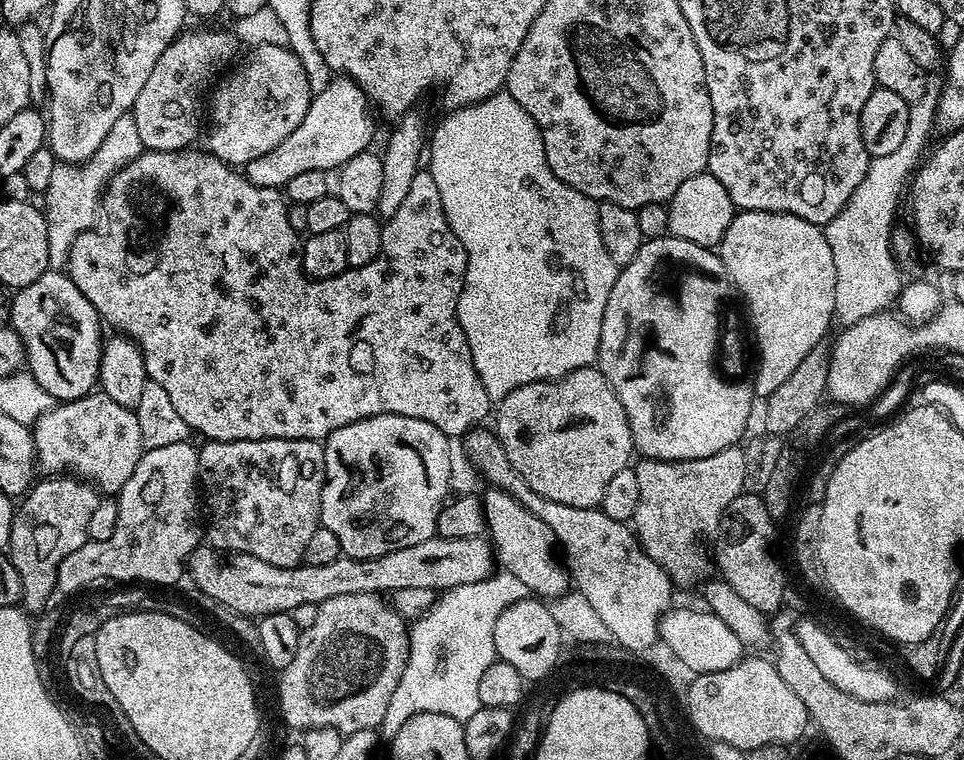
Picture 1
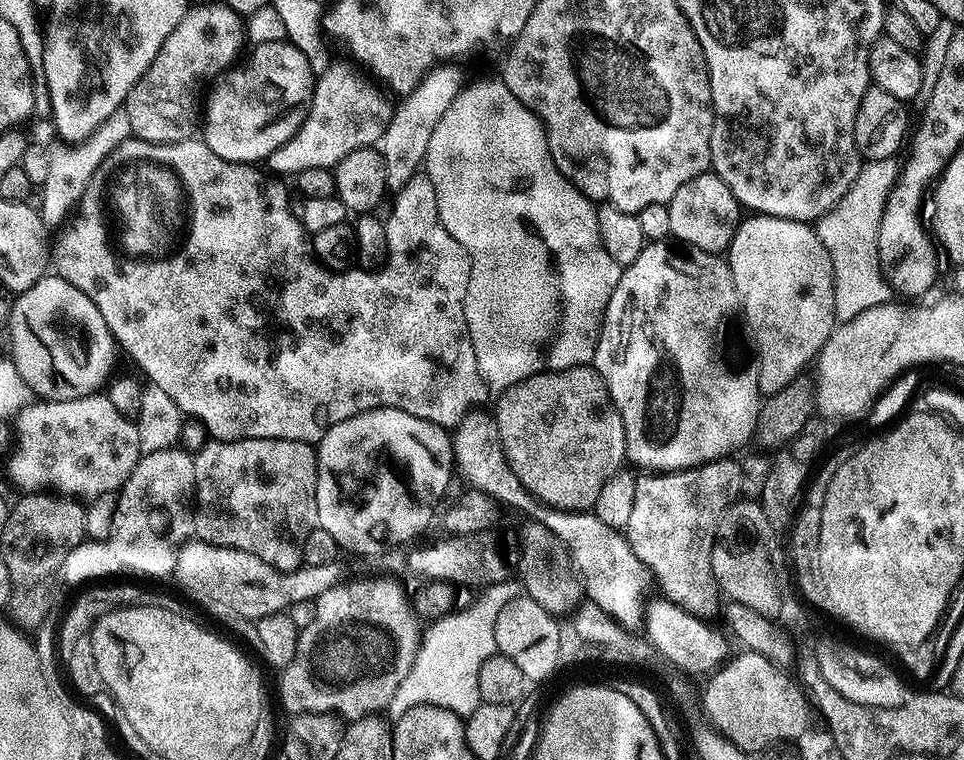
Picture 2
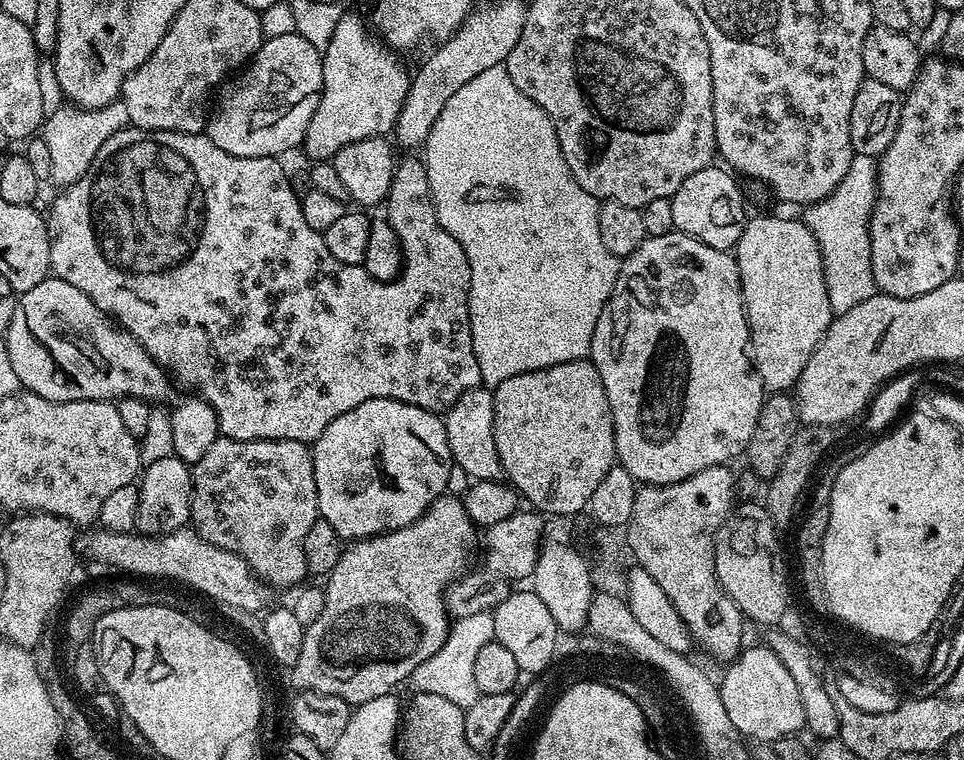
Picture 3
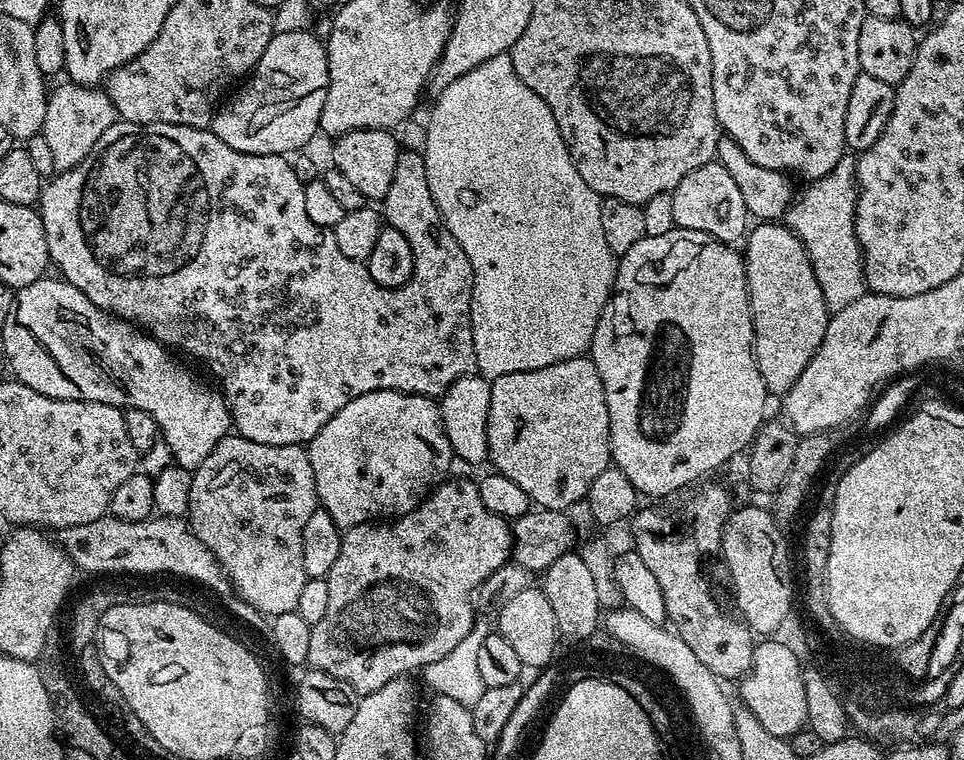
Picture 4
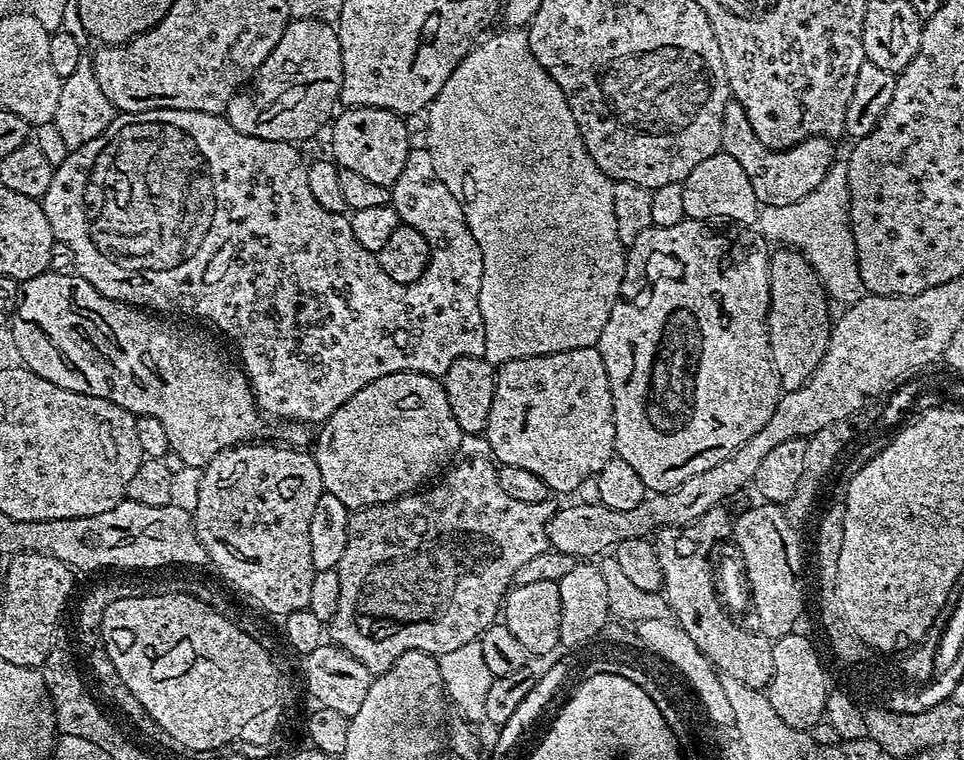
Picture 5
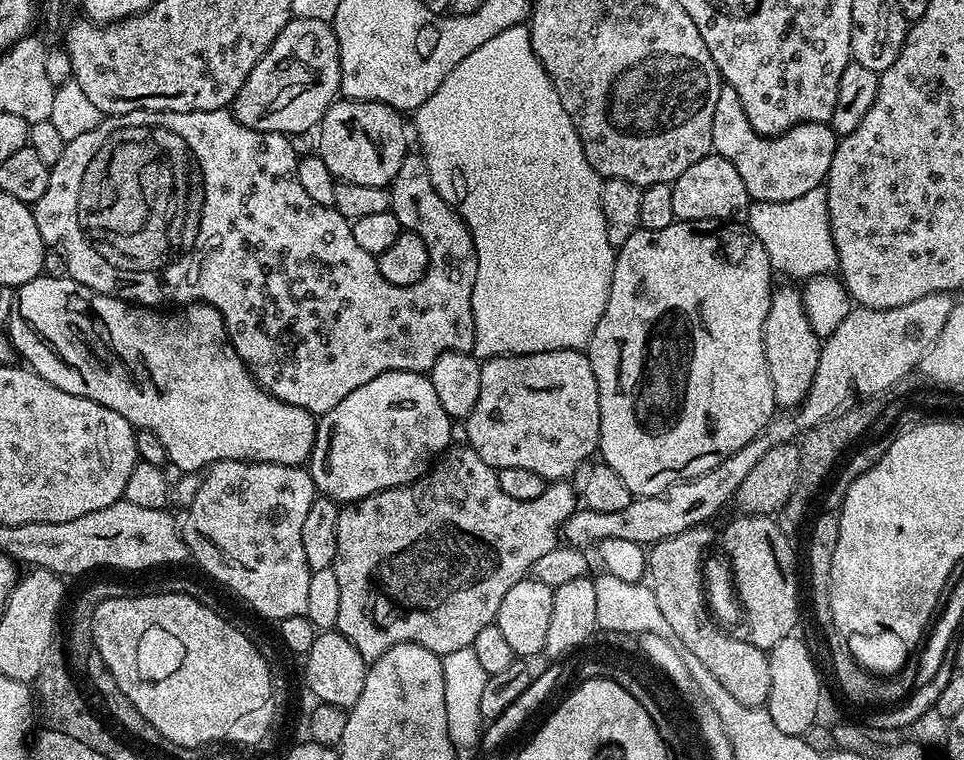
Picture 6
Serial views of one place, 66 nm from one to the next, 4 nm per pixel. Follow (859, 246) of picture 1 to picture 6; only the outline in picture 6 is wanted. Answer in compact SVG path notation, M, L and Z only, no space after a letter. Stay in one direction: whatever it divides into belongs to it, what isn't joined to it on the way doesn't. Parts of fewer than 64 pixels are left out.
M821 186L790 202L752 200L748 206L746 227L762 242L762 250L772 263L773 273L785 272L788 276L826 276L838 268L838 254L830 230L828 217L828 190Z

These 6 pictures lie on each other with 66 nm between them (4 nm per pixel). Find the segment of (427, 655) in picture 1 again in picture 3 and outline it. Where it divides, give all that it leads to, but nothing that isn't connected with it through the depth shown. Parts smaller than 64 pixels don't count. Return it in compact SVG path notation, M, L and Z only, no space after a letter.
M492 612L470 614L470 618L455 621L449 627L448 637L444 645L436 651L426 662L422 662L410 677L410 684L416 692L442 694L442 698L450 698L460 708L469 708L476 700L477 693L472 687L474 682L474 658L482 646L486 646L494 639L494 618Z

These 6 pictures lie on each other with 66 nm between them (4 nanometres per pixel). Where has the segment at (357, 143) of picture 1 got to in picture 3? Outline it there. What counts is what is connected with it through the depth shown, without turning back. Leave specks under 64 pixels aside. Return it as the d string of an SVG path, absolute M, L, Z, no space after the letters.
M345 11L340 15L322 55L324 89L302 145L303 151L308 151L316 162L331 161L336 152L342 150L342 146L350 146L350 142L371 136L387 137L406 101L410 81L410 69L400 61L403 59L373 35L365 17L363 20L356 12Z

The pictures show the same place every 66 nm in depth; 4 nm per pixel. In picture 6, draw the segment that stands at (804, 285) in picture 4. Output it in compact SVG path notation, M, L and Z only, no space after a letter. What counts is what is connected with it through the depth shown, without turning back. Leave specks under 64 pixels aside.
M777 287L764 323L764 353L770 382L774 386L774 398L781 409L795 410L806 398L810 382L814 382L814 370L818 370L821 343L821 337L808 321L801 289Z

